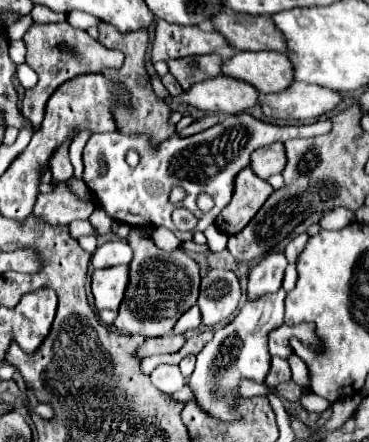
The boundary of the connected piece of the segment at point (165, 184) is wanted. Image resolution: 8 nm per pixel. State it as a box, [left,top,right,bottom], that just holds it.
[83,113,331,241]

